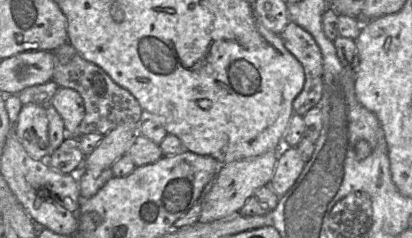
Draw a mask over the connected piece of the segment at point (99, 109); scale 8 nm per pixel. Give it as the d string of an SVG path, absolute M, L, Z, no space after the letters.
M67 41L52 51L54 71L52 80L59 87L72 88L82 97L85 115L73 135L67 137L80 138L88 133L107 134L123 123L139 124L146 116L136 98L125 88L116 84L98 65L84 59Z

